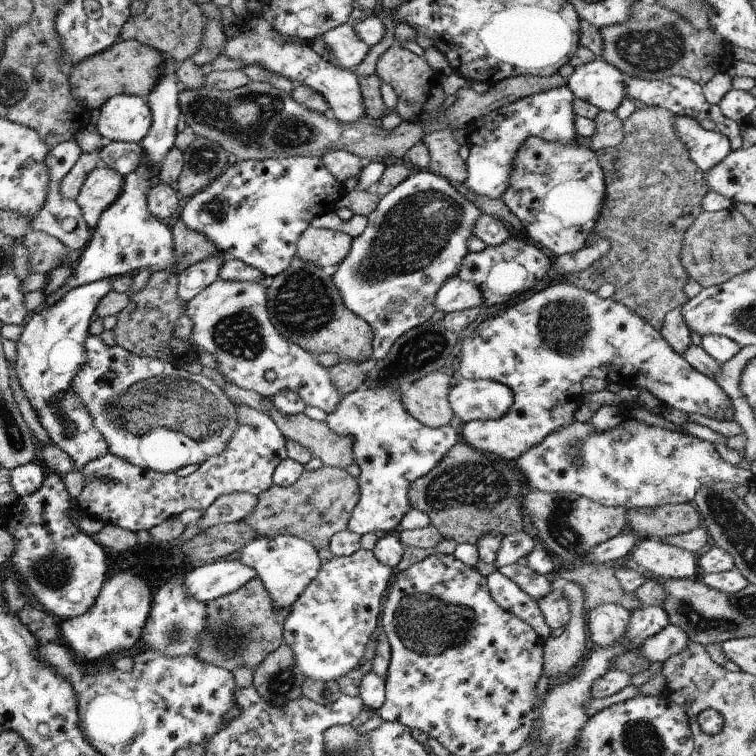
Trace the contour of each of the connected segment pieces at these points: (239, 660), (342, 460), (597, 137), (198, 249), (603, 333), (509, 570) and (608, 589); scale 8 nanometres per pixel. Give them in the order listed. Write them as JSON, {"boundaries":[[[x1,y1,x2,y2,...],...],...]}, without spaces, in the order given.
{"boundaries":[[[259,577,249,580,234,593,208,601,205,608,205,628,201,630,201,636,197,636,199,648,195,654,201,662,231,672,241,666,254,669,270,652,284,643,282,626,290,608,275,608]],[[274,406,266,413,273,419,285,440,297,442,306,448,312,457,319,458,323,465,340,469,352,466,350,439,335,436,327,428,325,421,311,420,304,413,281,414]],[[599,111,593,118,595,130,590,137,591,150,616,147,623,139,622,120,615,116,615,113]],[[179,218,171,227,170,233,175,250,175,266,171,268,171,273,179,273,199,260,221,253,203,234,185,228,185,224]],[[551,282,548,285,543,286,541,290,533,292,531,296,517,301,512,305,507,305,503,312,499,312,497,316,488,316,479,320,474,327,464,334,464,337,459,340,458,353,454,364,449,368,451,374,455,377,462,377,463,379,489,379,504,384,513,392,513,404,511,408,505,412,501,418,497,420,472,420,466,423,461,423,457,434,459,439,463,443,469,444,470,447,475,448,479,452,495,456,496,458,503,459,506,461,513,462,517,456,521,456,522,452,529,450,533,445,539,444,549,432,558,430,561,426,569,424,573,419,573,414,583,403,581,400,581,378,583,376,595,376,595,378,606,378,608,380,618,381,619,378,634,379,635,376,641,376,643,374,643,384,639,384,639,388,647,390,650,394,655,396,658,400,665,402,673,408,677,408,685,414,701,414,706,418,713,418,717,421,731,421,733,417,733,406,731,405,730,399,719,387,719,385,711,380,708,376,703,376,697,370,693,370,687,361,678,354,675,354,671,347,663,340,660,335,660,331,654,329,650,324,647,324,640,316,633,313,625,305,618,303,611,297,599,298,595,292,590,292,583,288,577,288,571,283,563,282]],[[510,564,498,568,498,571,512,580,525,594,528,594,536,603,543,598,543,594,547,594,549,582,547,582,546,575,537,574,533,572,528,565]],[[604,563,575,565,572,570,555,573,556,578,581,586,588,608,603,603,618,603,623,608,637,609,641,604,634,593,625,594,614,578,612,568]]]}

